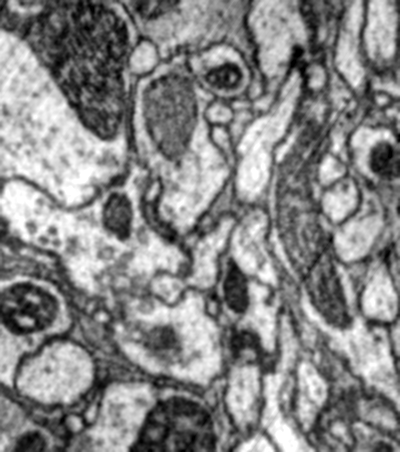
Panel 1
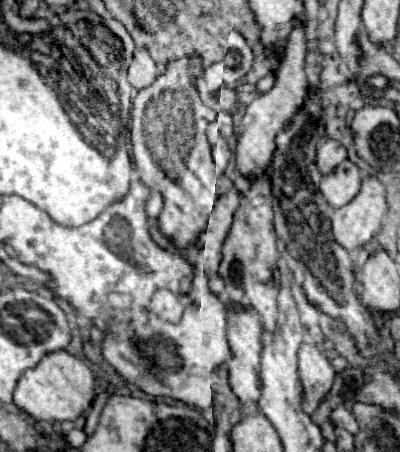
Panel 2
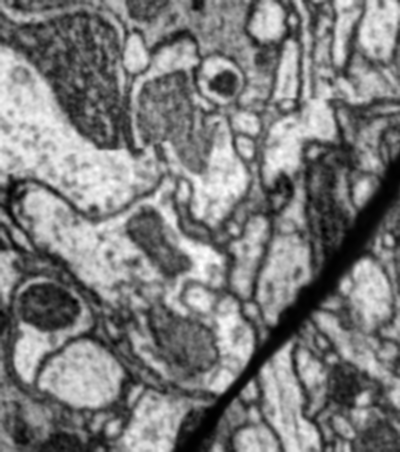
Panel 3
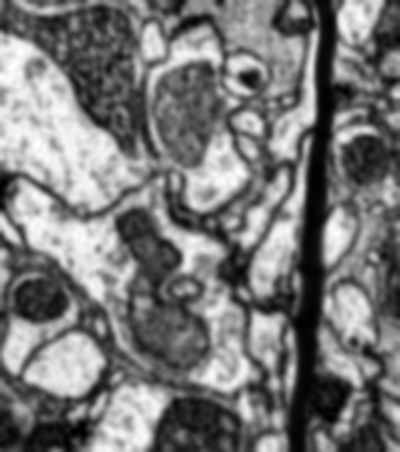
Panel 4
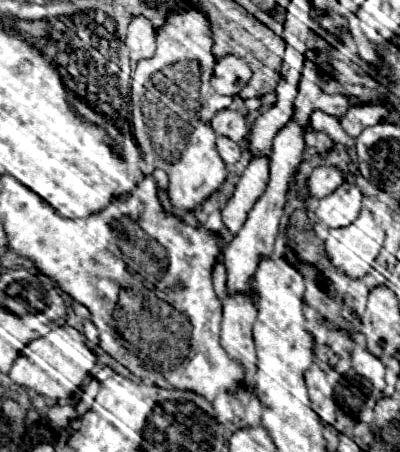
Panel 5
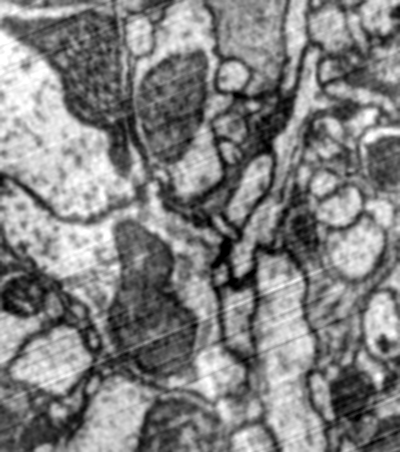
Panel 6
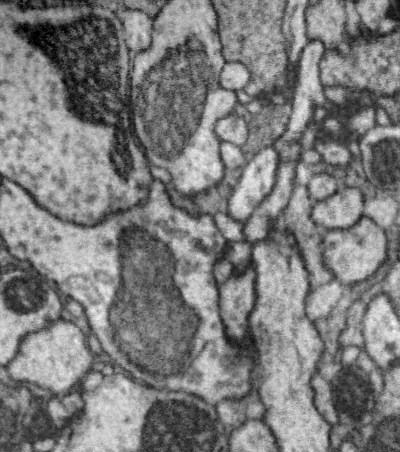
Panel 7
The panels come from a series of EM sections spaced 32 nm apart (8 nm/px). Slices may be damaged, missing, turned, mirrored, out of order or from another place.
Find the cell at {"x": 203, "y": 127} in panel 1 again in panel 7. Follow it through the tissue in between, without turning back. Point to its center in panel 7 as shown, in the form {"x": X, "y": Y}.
{"x": 176, "y": 96}

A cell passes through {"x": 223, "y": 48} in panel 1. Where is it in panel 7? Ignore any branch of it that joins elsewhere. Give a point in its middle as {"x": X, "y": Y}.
{"x": 235, "y": 77}

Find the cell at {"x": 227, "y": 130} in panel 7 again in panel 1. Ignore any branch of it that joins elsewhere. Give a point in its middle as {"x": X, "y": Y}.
{"x": 219, "y": 114}

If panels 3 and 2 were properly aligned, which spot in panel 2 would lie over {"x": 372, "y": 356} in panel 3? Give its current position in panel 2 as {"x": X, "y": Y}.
{"x": 380, "y": 355}

